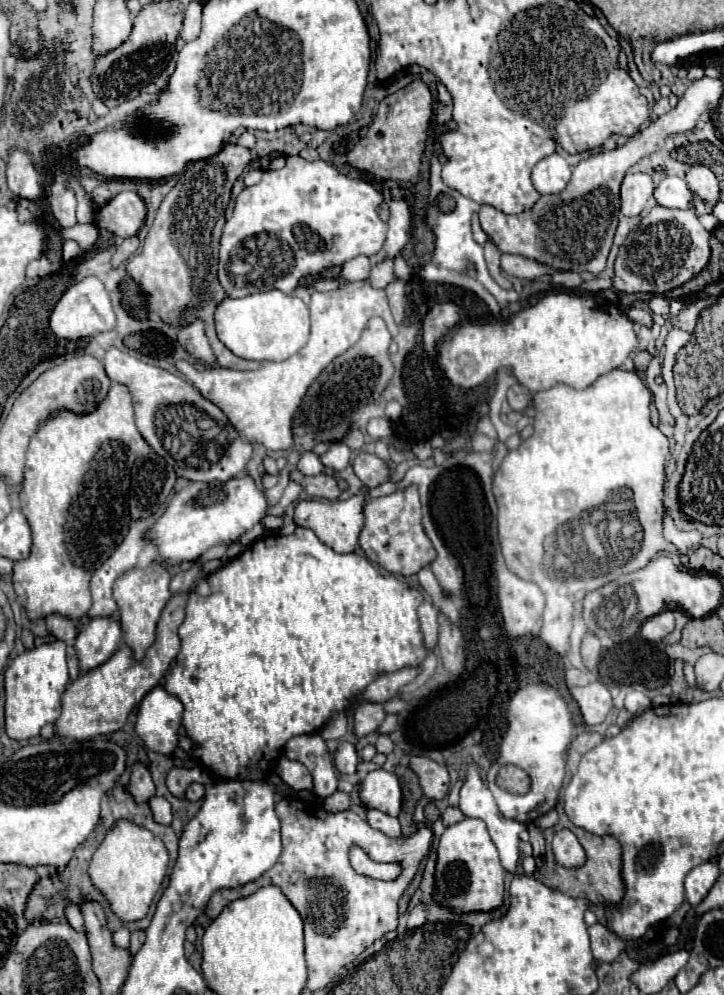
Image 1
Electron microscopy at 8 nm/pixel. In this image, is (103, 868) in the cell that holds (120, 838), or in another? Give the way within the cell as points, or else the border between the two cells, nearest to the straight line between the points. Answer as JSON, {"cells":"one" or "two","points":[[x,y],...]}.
{"cells":"one","points":[[114,855]]}

